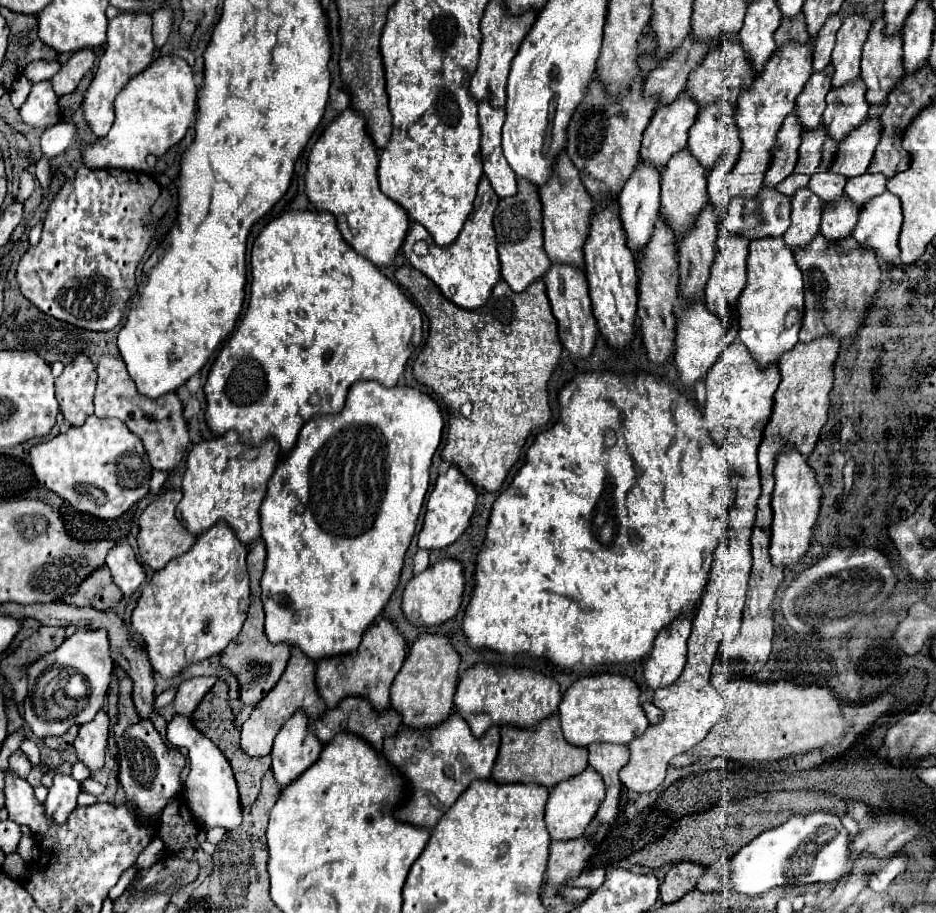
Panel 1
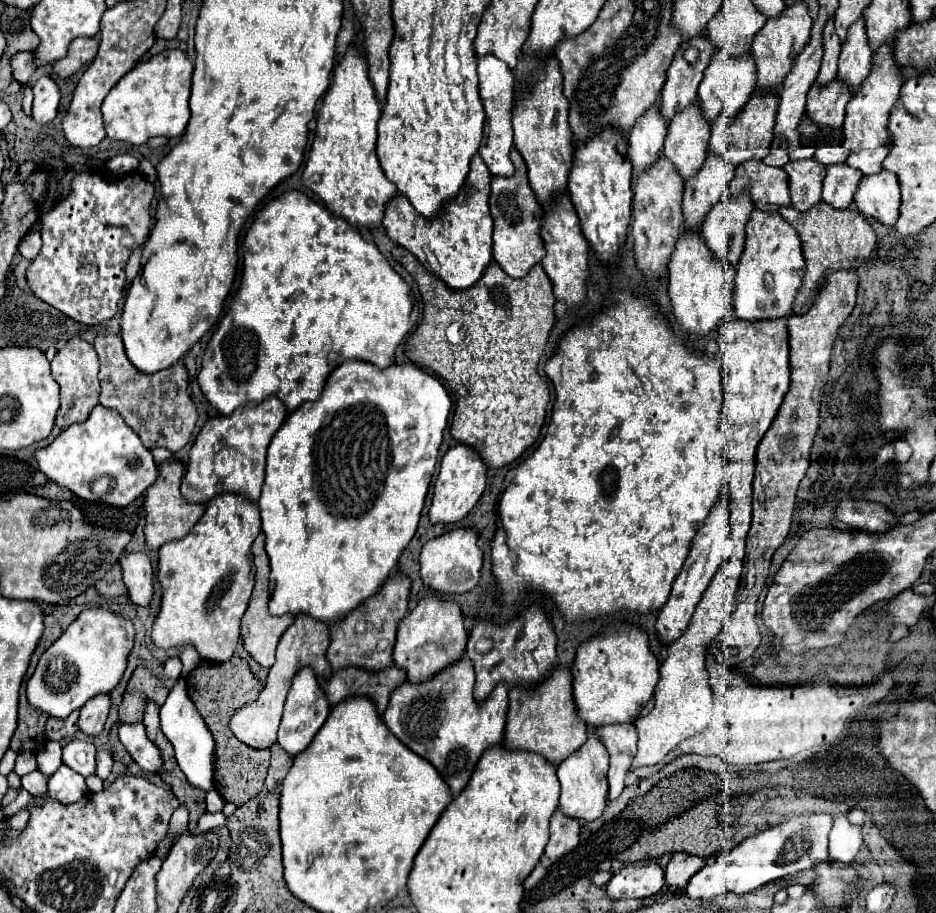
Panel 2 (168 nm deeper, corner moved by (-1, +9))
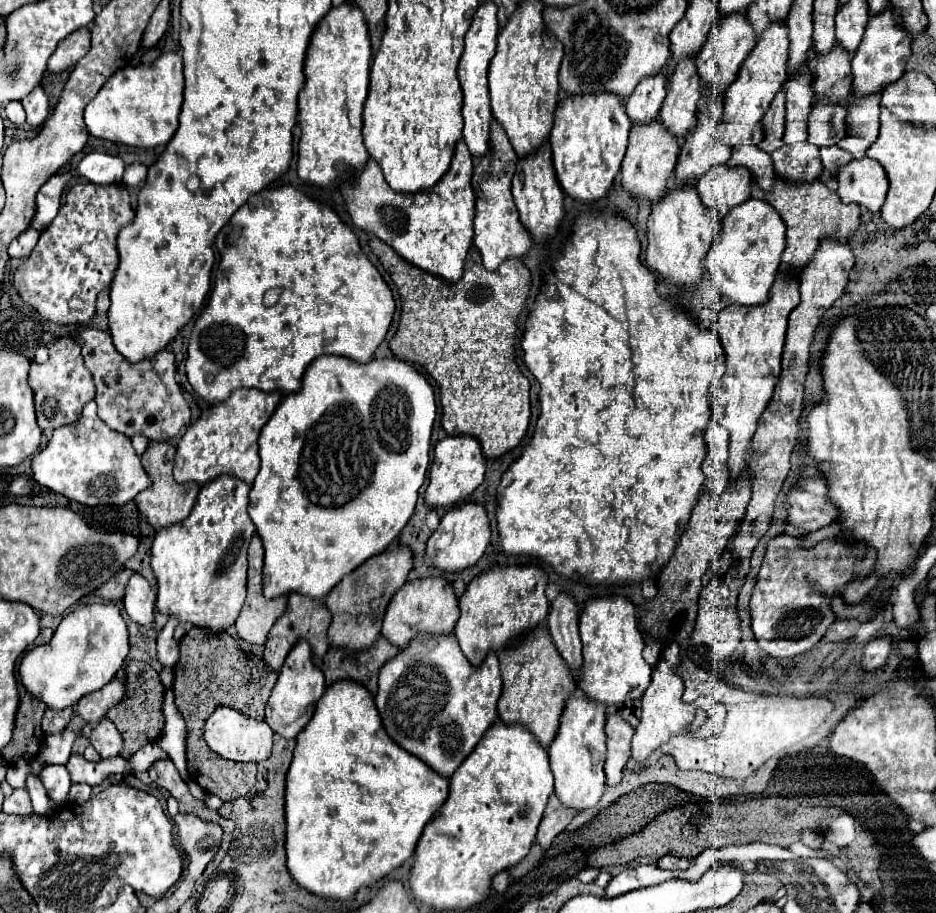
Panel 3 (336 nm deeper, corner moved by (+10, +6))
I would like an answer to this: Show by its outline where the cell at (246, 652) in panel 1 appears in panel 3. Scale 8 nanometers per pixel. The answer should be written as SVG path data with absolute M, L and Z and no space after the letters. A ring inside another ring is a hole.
M257 535L249 543L249 571L247 571L247 599L237 617L237 635L251 645L265 645L267 635L275 621L283 617L287 597L267 601L261 593L261 569L263 569L263 545Z

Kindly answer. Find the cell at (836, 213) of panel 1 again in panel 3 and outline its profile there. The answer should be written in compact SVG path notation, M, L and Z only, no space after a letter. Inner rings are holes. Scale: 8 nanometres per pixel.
M827 147L827 149L821 149L821 161L823 161L823 167L829 171L829 173L833 173L833 175L837 175L837 169L839 167L843 167L843 165L847 165L849 161L851 161L853 157L849 155L849 153L843 153L843 149L839 149L839 147Z

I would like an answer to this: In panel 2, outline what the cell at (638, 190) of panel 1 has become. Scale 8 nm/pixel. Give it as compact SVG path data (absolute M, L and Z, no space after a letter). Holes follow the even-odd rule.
M658 102L638 118L628 136L628 158L632 160L634 174L640 174L656 162L664 146L666 126L662 114L658 114Z

